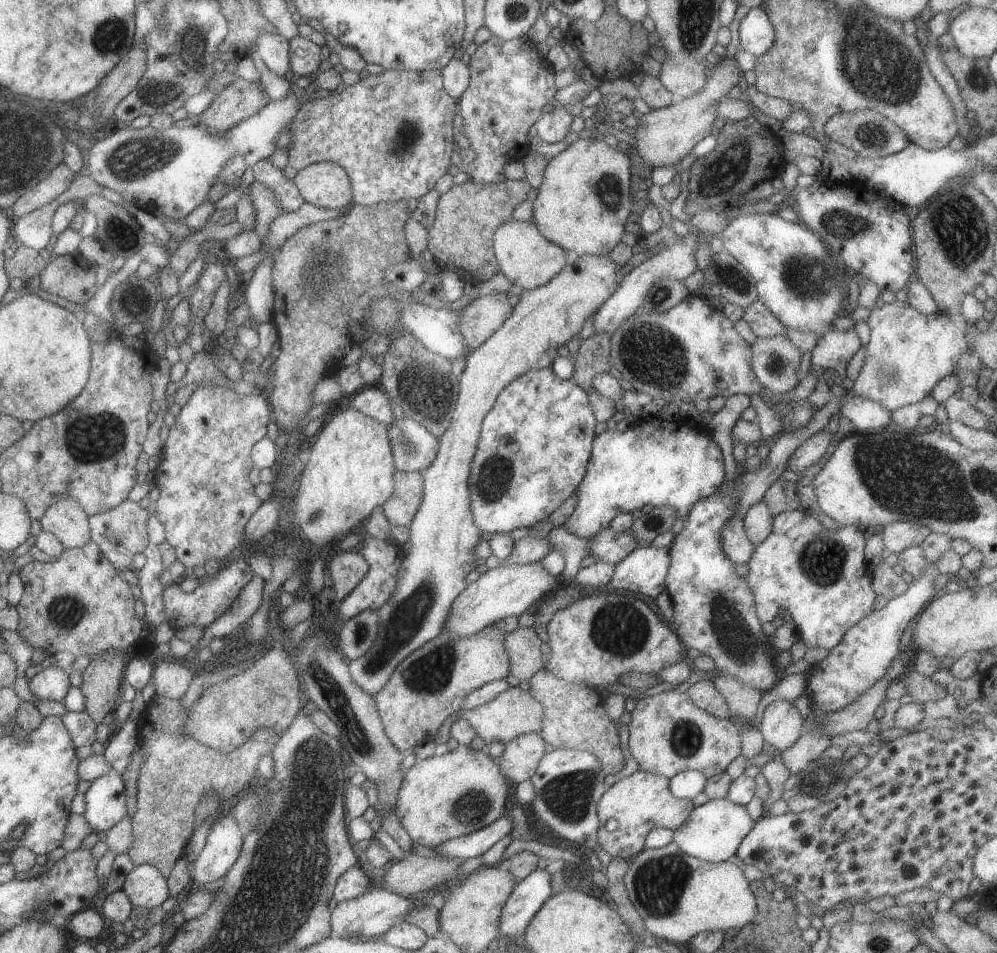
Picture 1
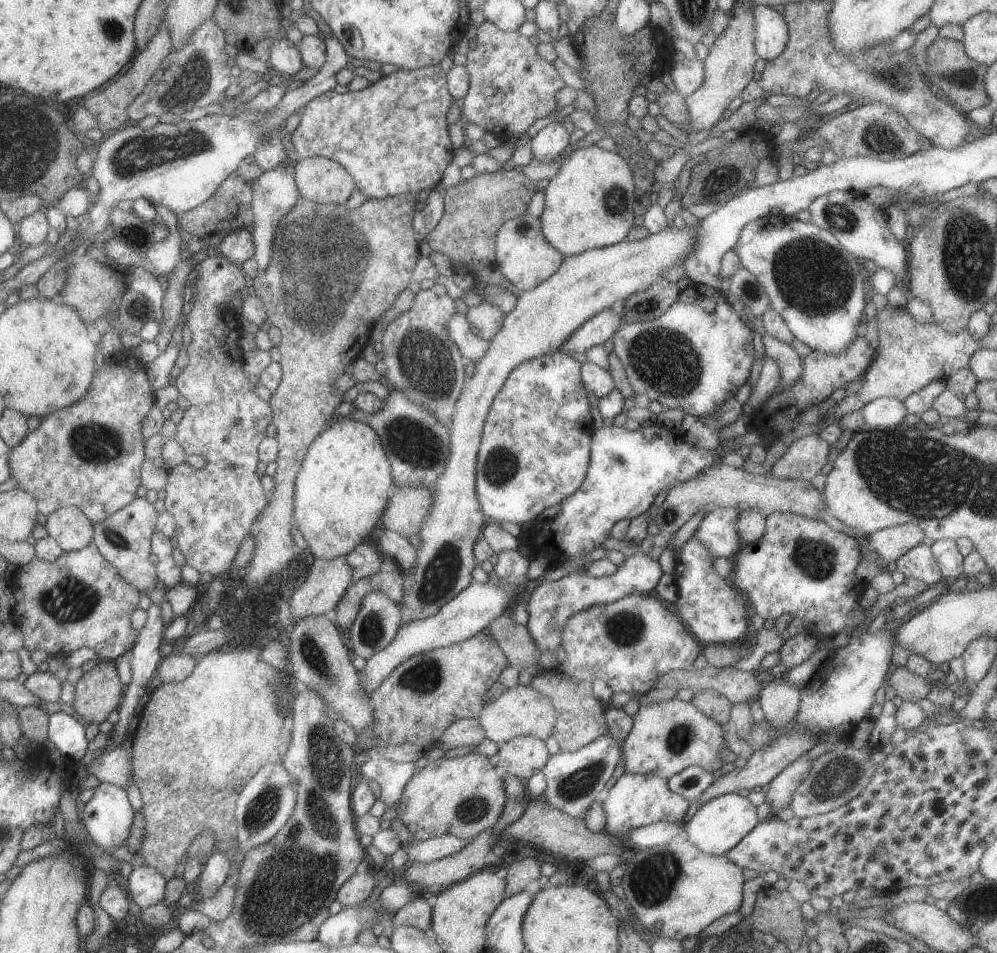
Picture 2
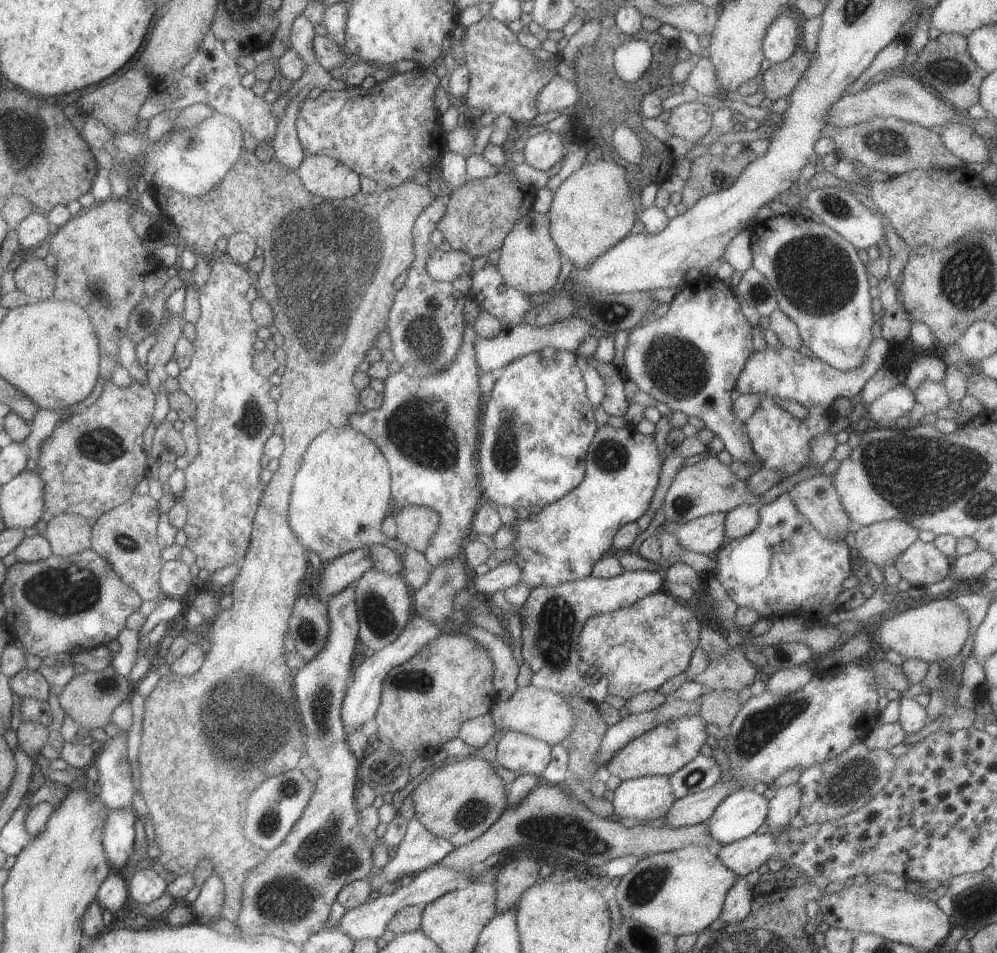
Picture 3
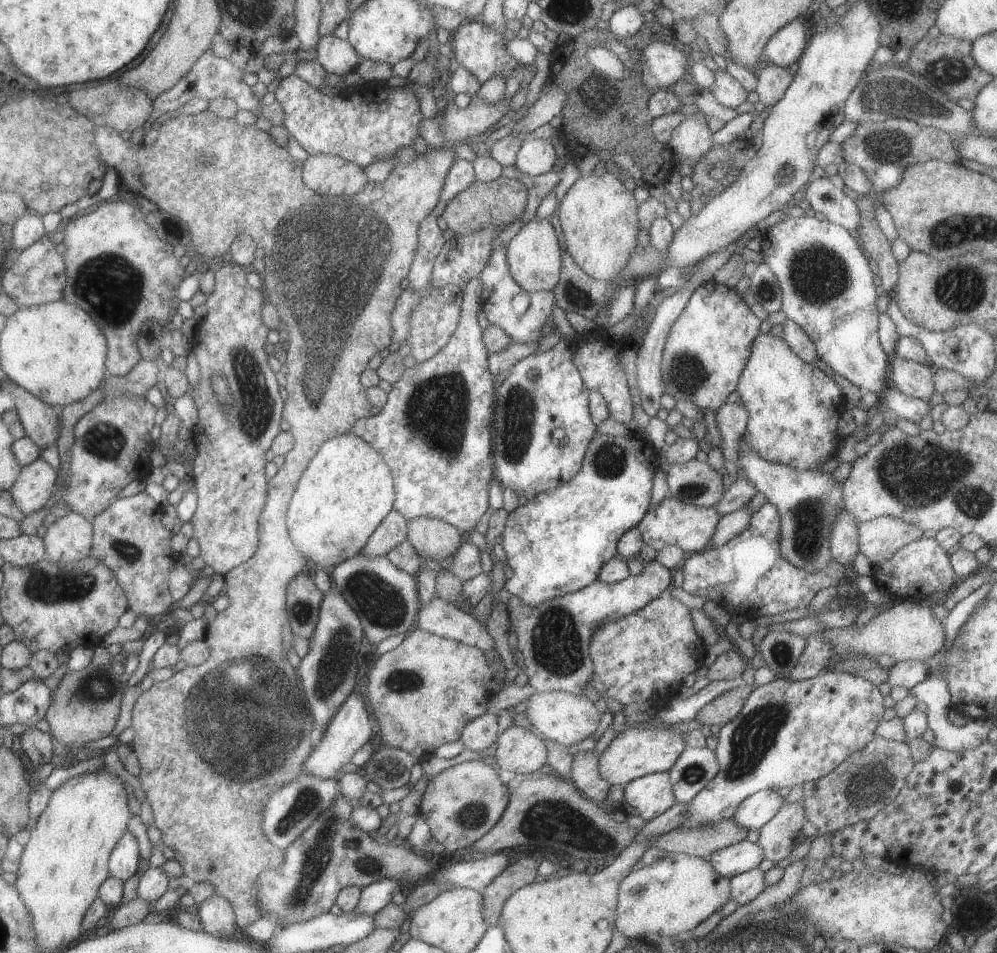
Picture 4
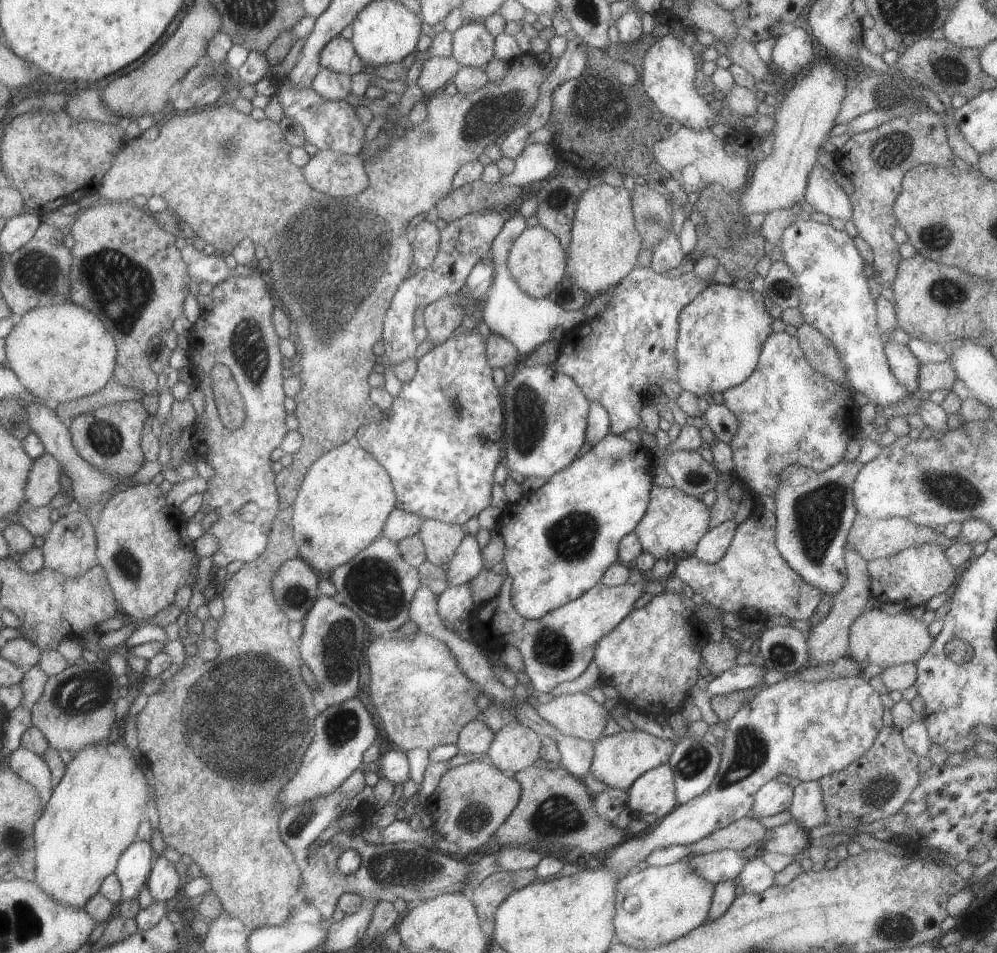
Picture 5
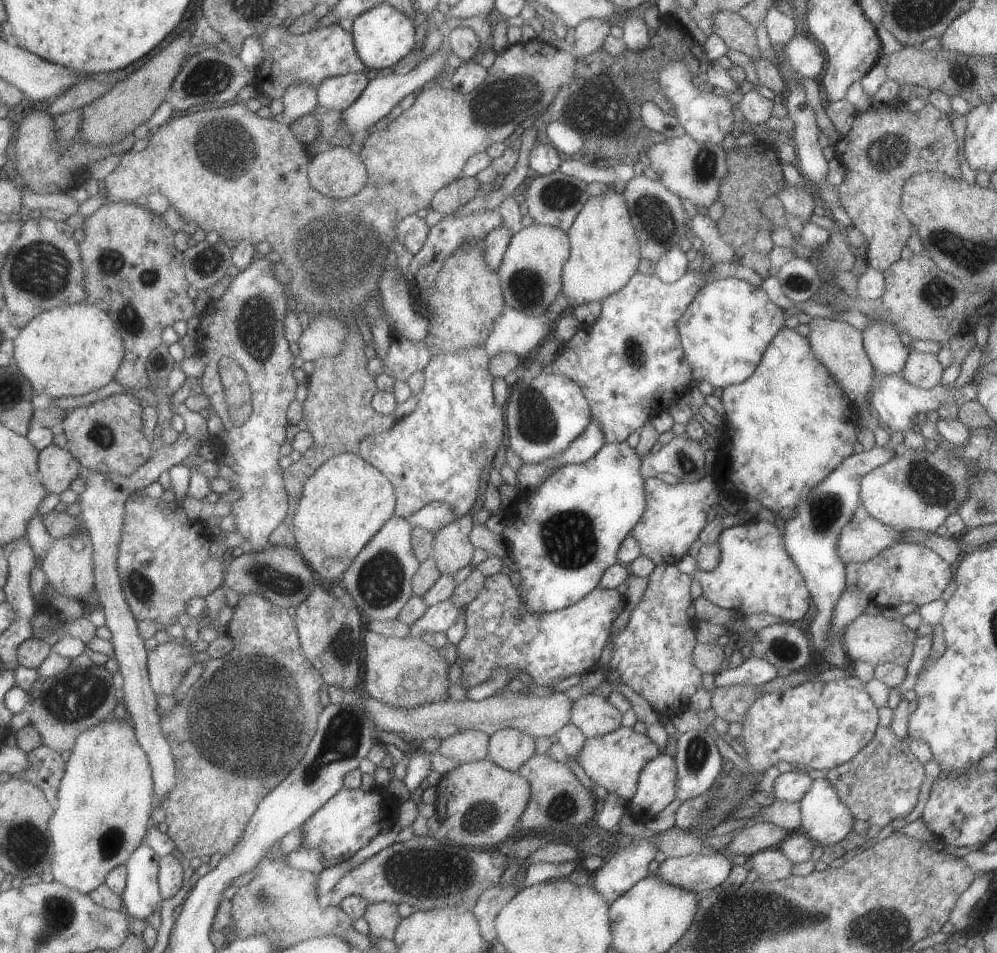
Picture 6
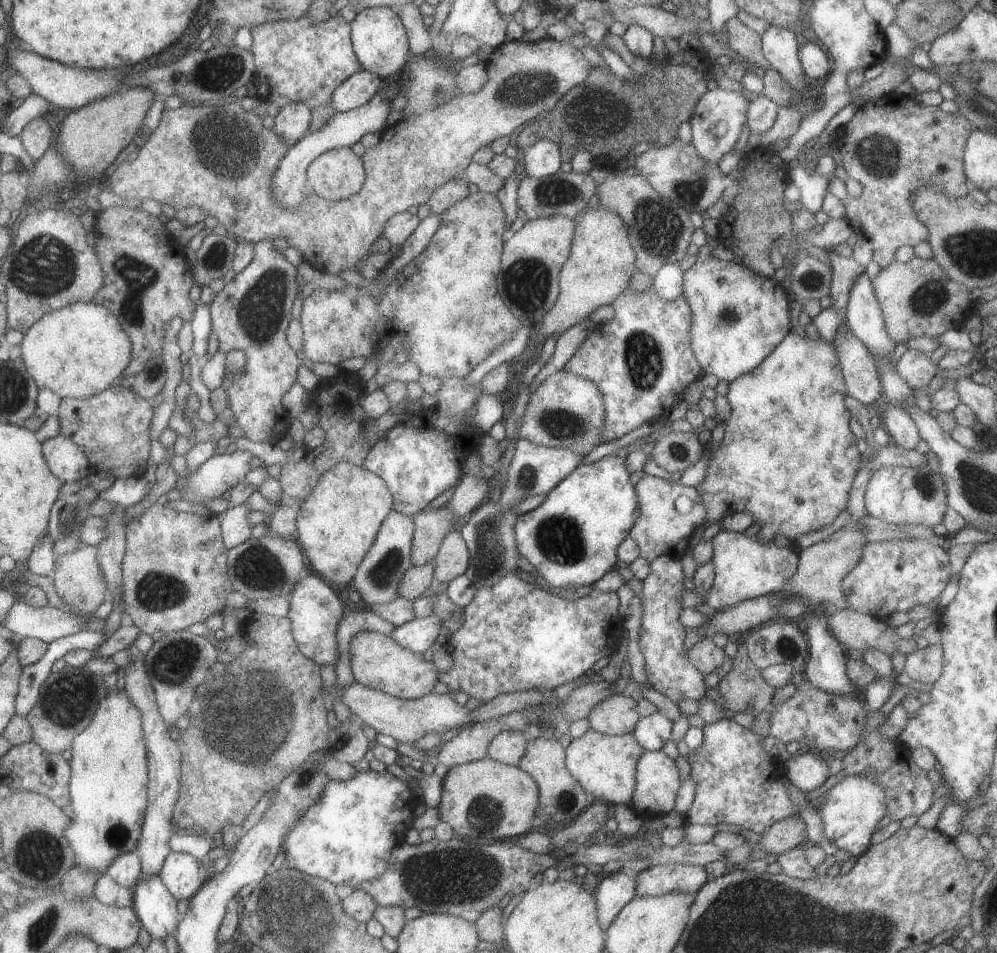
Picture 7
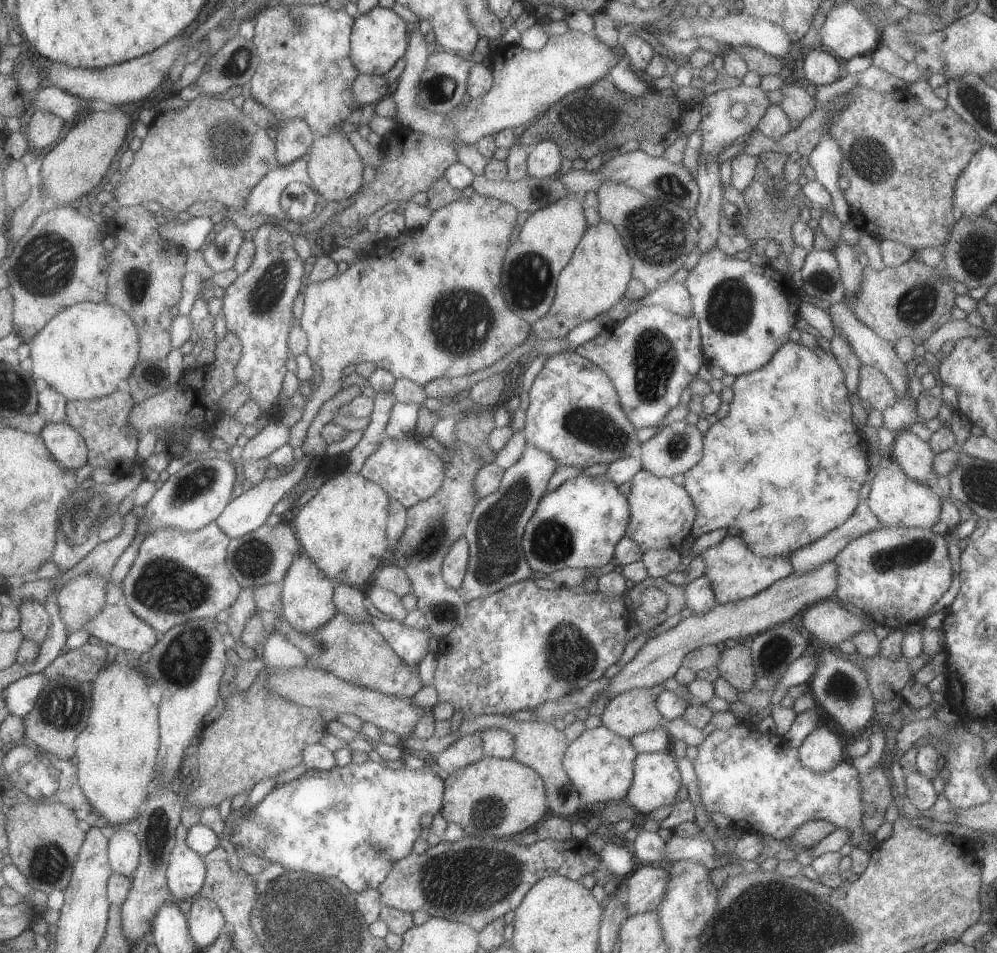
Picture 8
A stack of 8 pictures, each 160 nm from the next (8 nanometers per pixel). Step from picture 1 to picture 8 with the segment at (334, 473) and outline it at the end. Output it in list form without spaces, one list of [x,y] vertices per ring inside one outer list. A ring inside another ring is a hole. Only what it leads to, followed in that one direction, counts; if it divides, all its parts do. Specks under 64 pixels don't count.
[[[343,469],[326,480],[304,505],[293,509],[289,522],[302,552],[327,578],[337,584],[361,586],[383,564],[389,501],[378,484]]]

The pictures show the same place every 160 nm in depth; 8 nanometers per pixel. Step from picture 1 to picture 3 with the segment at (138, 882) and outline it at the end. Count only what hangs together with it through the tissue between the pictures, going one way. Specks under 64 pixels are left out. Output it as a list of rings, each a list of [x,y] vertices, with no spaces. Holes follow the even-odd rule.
[[[152,869],[135,871],[127,884],[128,896],[137,904],[149,904],[165,893],[166,884]]]

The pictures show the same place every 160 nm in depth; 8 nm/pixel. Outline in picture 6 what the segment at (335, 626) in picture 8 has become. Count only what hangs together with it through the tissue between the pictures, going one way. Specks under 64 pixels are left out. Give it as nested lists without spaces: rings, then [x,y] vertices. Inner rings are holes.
[[[367,631],[363,637],[363,655],[365,663],[365,690],[377,700],[391,707],[410,709],[436,700],[446,699],[449,663],[435,647],[411,637],[384,637]]]

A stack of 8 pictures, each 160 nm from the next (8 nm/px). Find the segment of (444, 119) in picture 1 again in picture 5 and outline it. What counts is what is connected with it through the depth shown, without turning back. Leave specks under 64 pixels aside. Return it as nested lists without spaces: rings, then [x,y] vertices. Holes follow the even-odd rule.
[[[286,77],[275,90],[275,94],[283,115],[287,115],[302,128],[306,142],[315,146],[317,151],[329,149],[348,155],[357,155],[361,152],[365,127],[357,119],[354,107],[347,101],[325,100],[311,88],[293,87]]]

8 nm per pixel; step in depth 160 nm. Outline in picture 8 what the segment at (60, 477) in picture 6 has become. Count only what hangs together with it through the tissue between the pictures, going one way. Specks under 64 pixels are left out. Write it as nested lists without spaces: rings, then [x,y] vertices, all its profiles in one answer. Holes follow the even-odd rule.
[[[45,422],[39,435],[50,455],[62,467],[76,471],[87,463],[87,447],[84,440],[70,424]]]

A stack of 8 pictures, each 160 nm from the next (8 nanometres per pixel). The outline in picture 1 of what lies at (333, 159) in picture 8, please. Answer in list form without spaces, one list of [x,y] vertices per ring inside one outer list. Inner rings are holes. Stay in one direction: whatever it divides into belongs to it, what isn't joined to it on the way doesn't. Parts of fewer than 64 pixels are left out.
[[[329,161],[313,163],[299,171],[292,182],[304,203],[323,210],[341,210],[352,202],[347,174]]]

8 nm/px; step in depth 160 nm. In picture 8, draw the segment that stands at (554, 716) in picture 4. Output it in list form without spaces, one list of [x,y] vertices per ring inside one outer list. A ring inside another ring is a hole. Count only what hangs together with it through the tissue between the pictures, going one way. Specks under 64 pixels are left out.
[[[631,689],[611,697],[600,719],[611,732],[626,739],[633,735],[665,727],[667,720],[657,710],[651,689]]]

